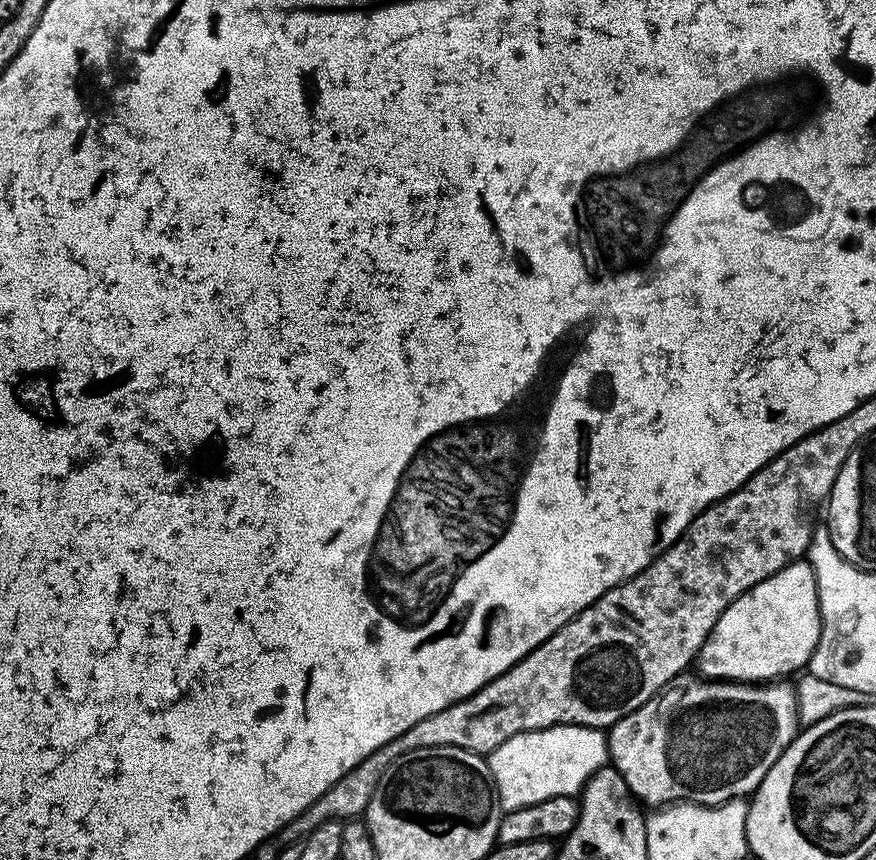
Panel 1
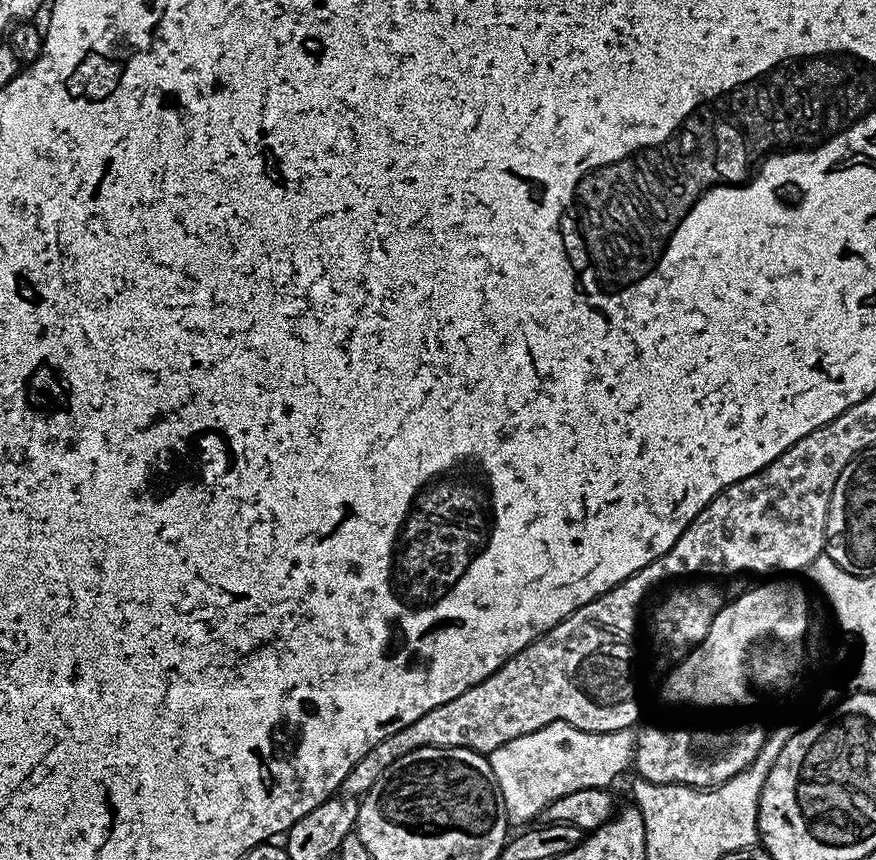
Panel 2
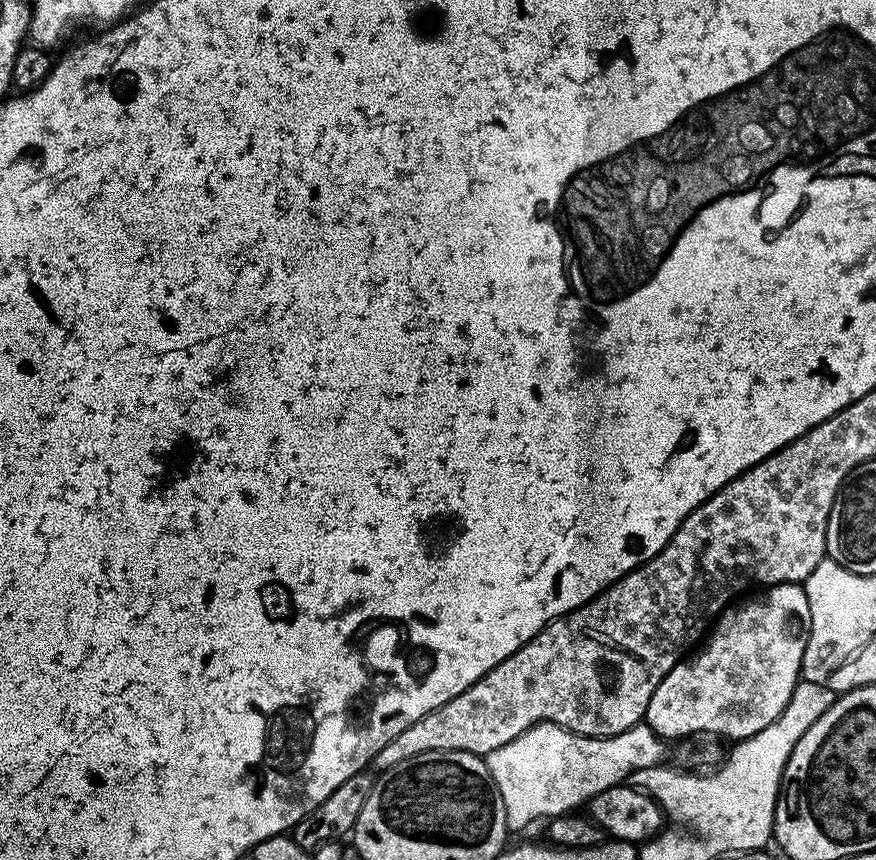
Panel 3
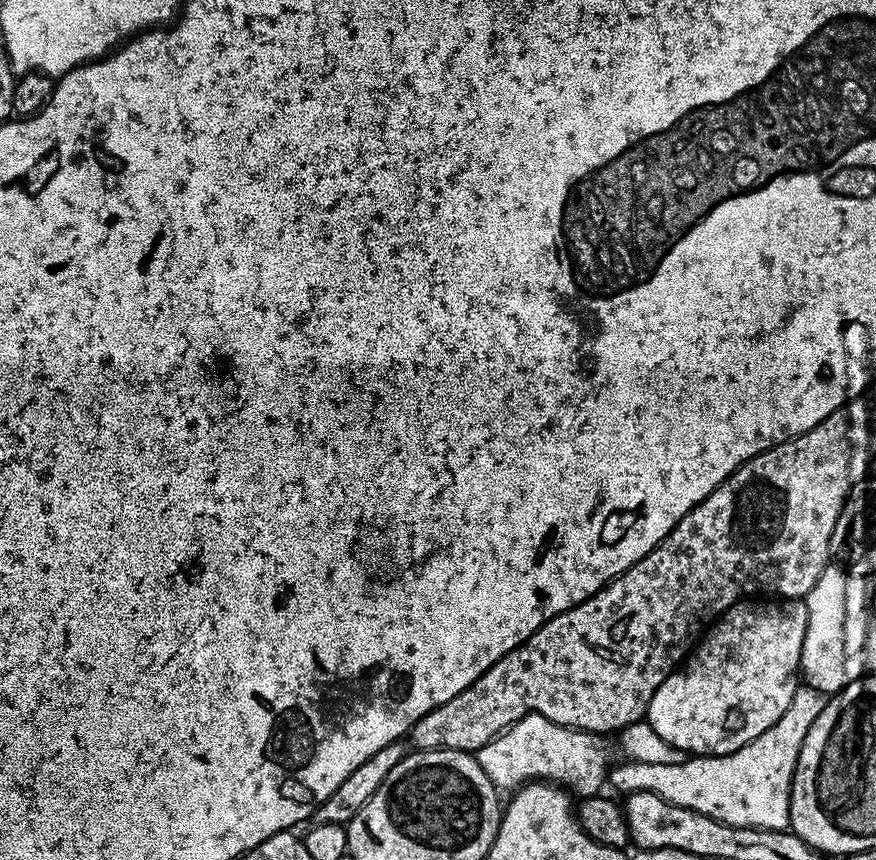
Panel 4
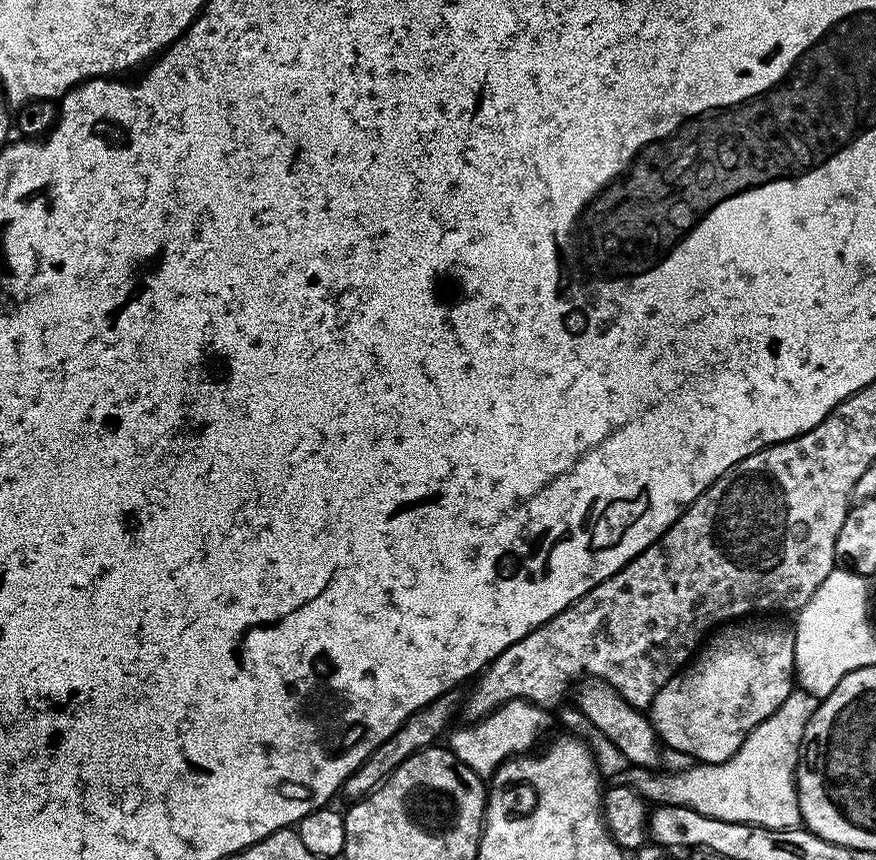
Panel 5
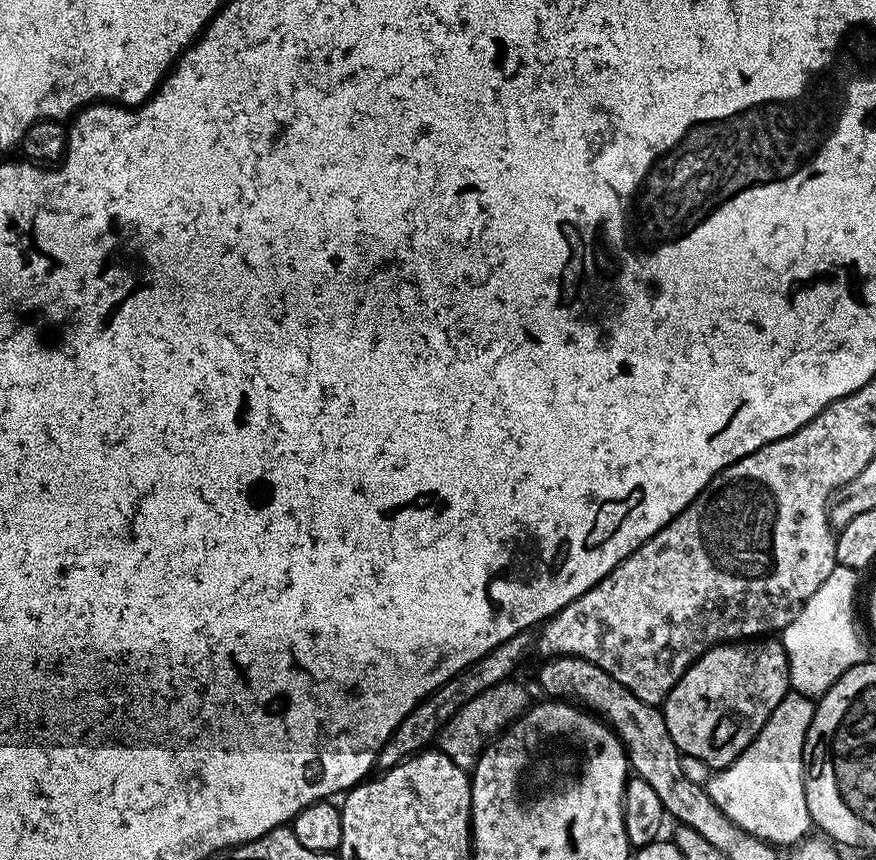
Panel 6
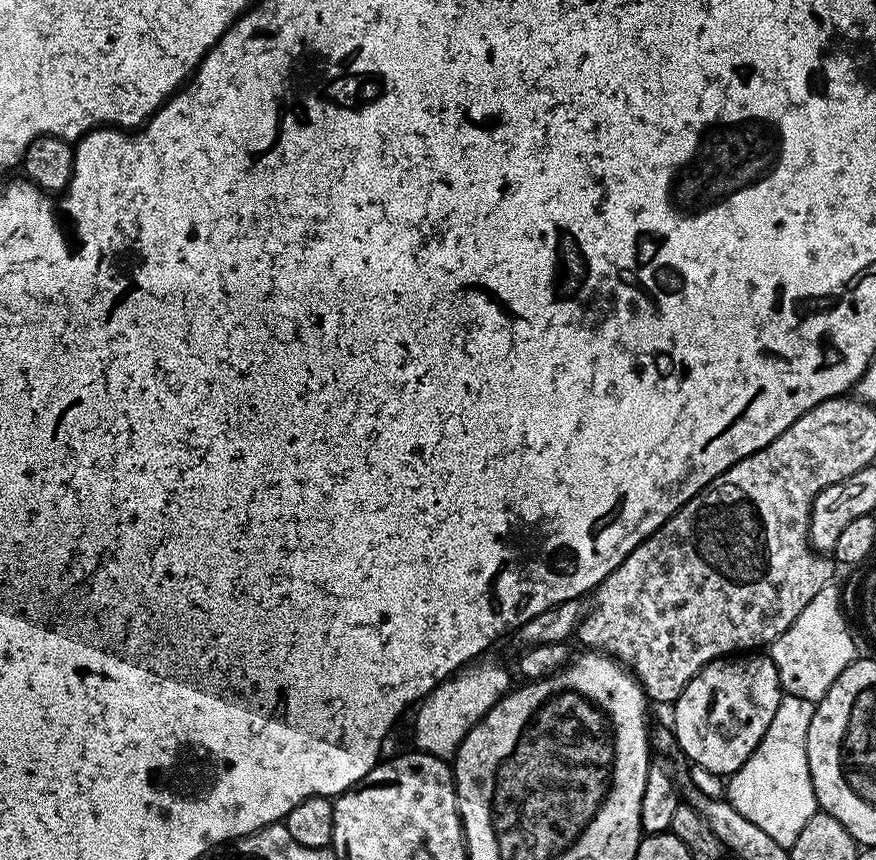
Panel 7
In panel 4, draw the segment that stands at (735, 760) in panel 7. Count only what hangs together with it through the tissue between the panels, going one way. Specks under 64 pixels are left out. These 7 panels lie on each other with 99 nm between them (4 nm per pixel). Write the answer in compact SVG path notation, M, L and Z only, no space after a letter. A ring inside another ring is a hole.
M741 598L737 600L705 631L702 639L695 645L694 651L683 661L682 666L677 667L669 674L662 682L662 686L658 686L658 690L654 690L654 698L650 698L650 706L648 707L648 715L646 717L648 724L654 726L654 731L660 737L666 738L666 742L670 742L670 746L678 746L682 751L689 754L725 756L742 746L746 746L751 740L758 738L758 734L770 730L770 726L774 726L774 722L778 722L778 718L782 718L782 714L786 714L786 710L790 706L790 702L794 698L798 687L796 676L798 680L798 673L801 671L800 651L806 638L807 625L808 605L803 599Z

